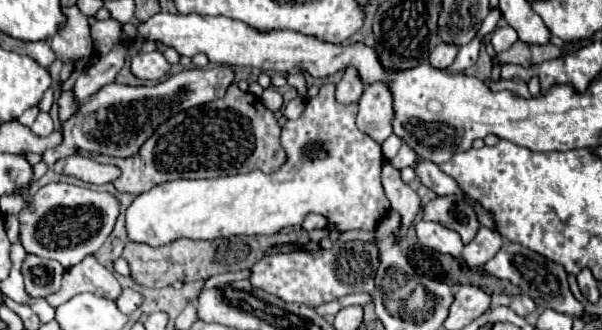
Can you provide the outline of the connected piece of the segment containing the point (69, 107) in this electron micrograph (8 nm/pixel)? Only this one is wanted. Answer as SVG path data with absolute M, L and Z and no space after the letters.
M62 91L58 99L58 113L60 113L60 123L64 125L74 113L78 113L78 105L74 103L74 93L72 91Z

